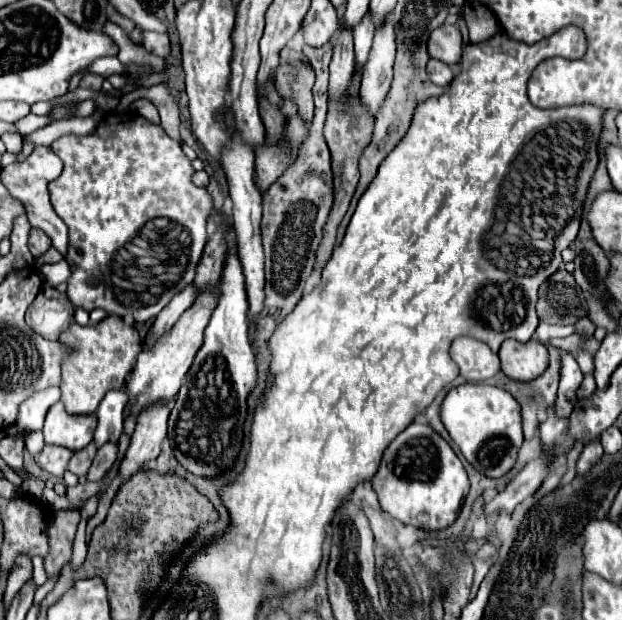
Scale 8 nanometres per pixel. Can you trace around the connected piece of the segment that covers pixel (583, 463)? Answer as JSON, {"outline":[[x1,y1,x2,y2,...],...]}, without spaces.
{"outline":[[598,441,586,445,584,451,582,451,582,455,578,457,576,473,578,473,578,475,584,475,586,471,590,471,590,467,592,467,594,463,598,463,598,459,602,457,602,453,604,453,604,449,602,449,602,445,600,445]]}

